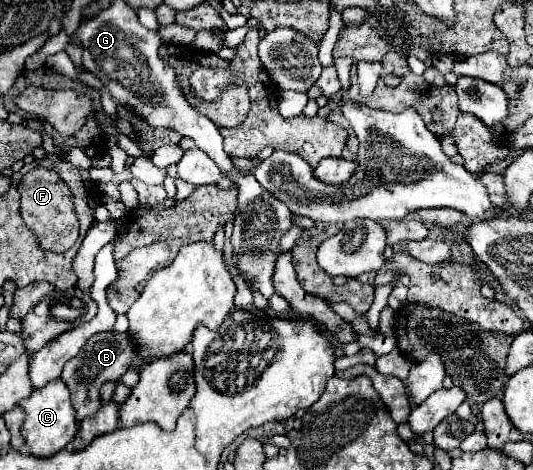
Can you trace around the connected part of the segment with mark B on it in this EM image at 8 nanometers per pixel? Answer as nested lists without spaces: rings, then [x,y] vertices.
[[[104,331],[104,333],[92,335],[86,341],[86,345],[80,349],[80,353],[64,365],[60,379],[70,389],[72,407],[76,411],[76,423],[98,413],[98,409],[102,405],[100,387],[106,381],[112,381],[112,379],[118,379],[120,375],[124,375],[128,369],[128,363],[132,363],[132,343],[128,343],[128,333],[114,335],[112,331]]]

